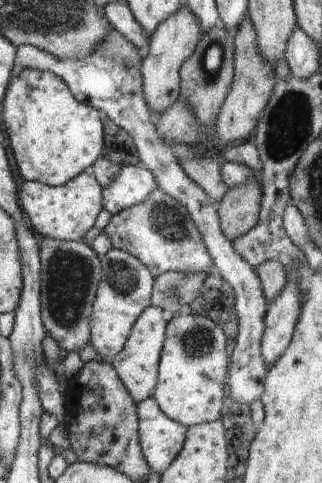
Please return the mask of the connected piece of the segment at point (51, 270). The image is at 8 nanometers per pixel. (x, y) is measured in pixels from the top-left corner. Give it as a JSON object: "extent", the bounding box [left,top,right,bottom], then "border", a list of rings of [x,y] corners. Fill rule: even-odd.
{"extent":[40,237,102,352],"border":[[[44,237],[40,256],[40,307],[42,323],[60,348],[79,352],[92,338],[91,318],[97,290],[102,280],[101,257],[83,241]]]}

